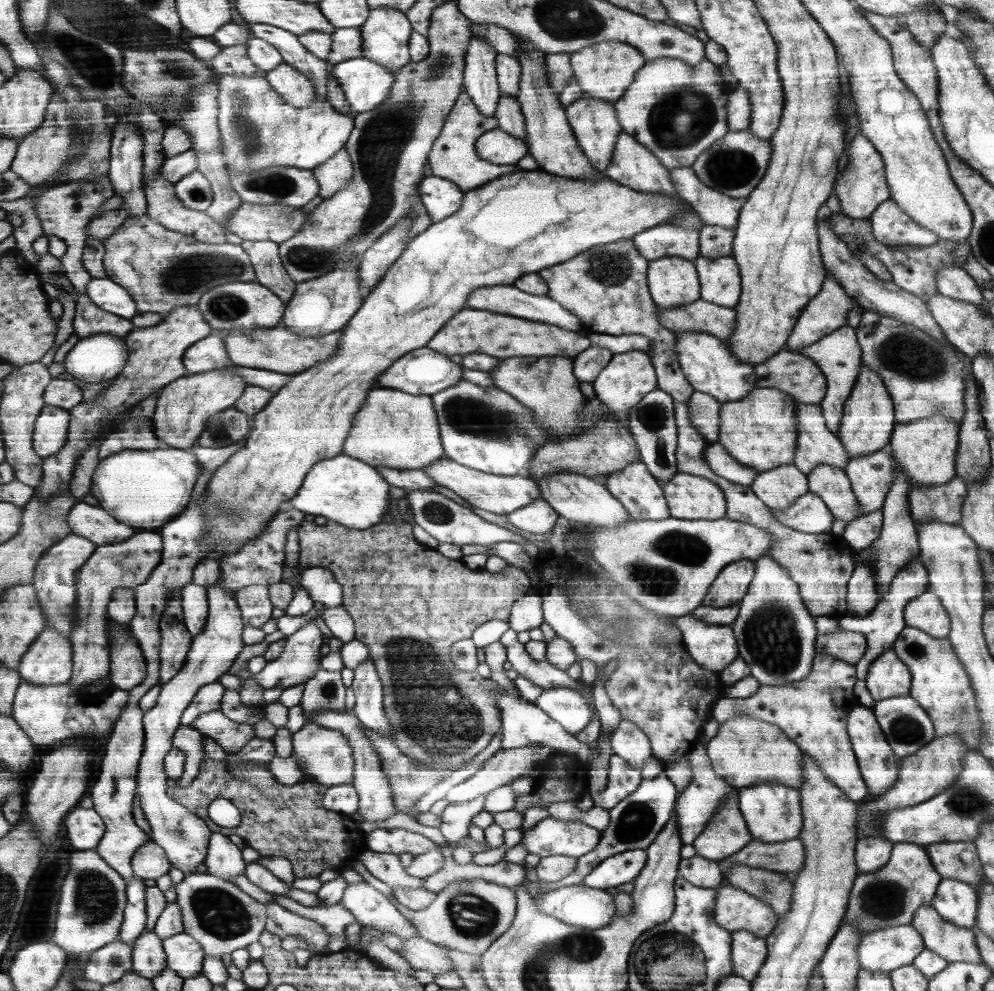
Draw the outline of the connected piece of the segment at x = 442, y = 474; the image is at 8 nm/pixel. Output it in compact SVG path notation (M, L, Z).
M442 457L438 461L431 462L424 470L432 478L436 485L442 485L453 490L458 496L461 496L470 505L482 508L497 514L514 512L516 509L528 506L532 501L541 498L540 486L537 482L528 478L524 474L514 476L500 476L497 474L488 474L481 470L474 470L452 459Z

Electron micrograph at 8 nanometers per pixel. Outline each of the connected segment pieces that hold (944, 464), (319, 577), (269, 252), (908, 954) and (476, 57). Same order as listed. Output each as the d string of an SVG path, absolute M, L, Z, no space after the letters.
M932 416L908 423L896 423L887 449L912 487L939 485L950 482L957 475L960 426L952 418Z
M314 567L302 572L302 588L309 591L313 602L321 602L326 607L343 604L343 590L331 570Z
M245 240L243 245L248 251L251 266L255 268L255 280L270 288L283 302L290 302L295 297L298 284L283 267L279 258L279 243Z
M910 924L864 933L857 951L861 968L889 973L895 968L913 964L913 960L924 949L923 938Z
M471 35L462 89L471 96L480 112L489 117L493 117L499 99L503 97L495 70L497 59L498 52L488 41Z

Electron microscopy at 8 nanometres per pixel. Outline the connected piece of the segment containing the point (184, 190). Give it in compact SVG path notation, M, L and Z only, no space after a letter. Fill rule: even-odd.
M196 170L175 183L180 200L184 200L192 209L207 210L215 199L215 190L211 180L200 170Z

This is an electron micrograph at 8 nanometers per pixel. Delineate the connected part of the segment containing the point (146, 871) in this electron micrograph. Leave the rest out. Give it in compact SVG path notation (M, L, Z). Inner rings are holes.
M154 840L140 848L134 857L133 865L136 875L144 880L162 878L174 867L166 849Z

